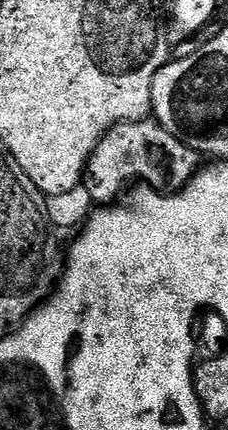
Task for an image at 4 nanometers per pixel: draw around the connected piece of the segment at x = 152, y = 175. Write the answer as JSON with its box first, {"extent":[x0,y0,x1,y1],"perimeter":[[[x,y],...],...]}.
{"extent":[84,120,200,204],"perimeter":[[[157,120],[119,122],[117,126],[111,126],[90,155],[84,187],[94,204],[110,204],[131,184],[141,182],[159,192],[177,192],[190,183],[199,169],[200,155],[176,140],[176,136],[169,134]]]}

